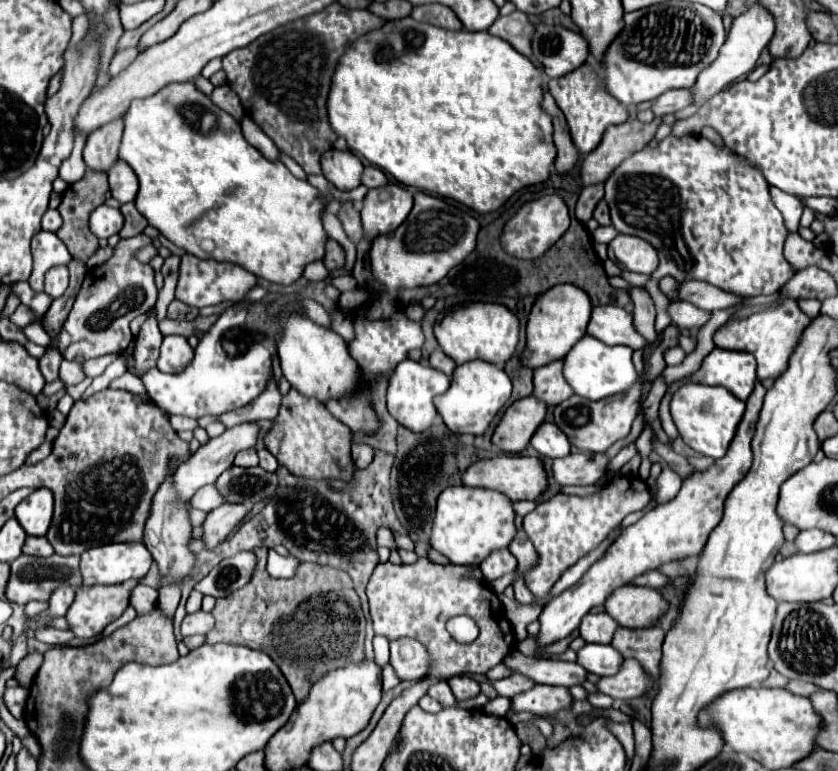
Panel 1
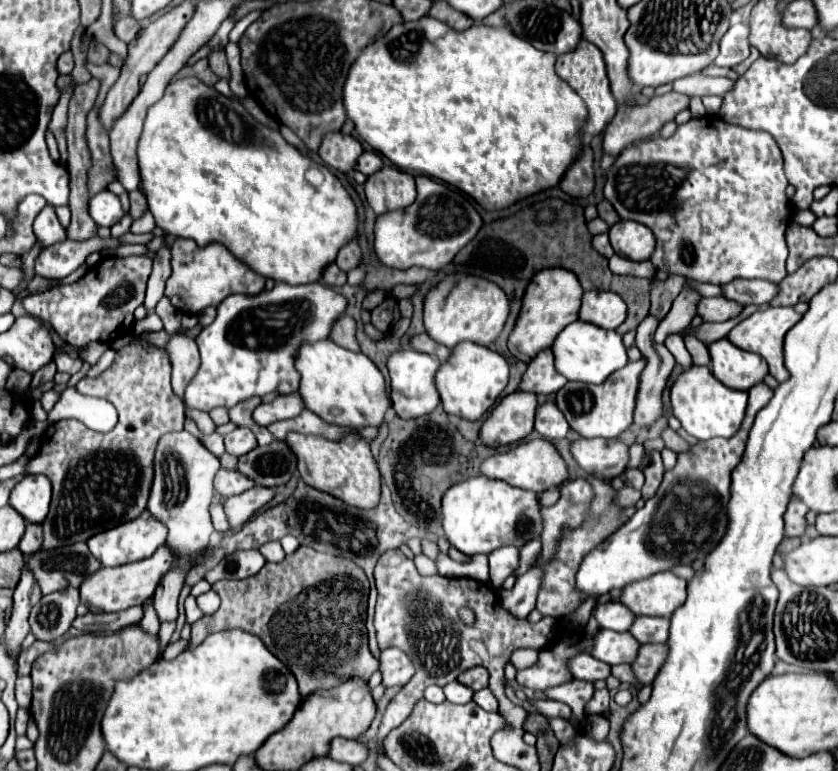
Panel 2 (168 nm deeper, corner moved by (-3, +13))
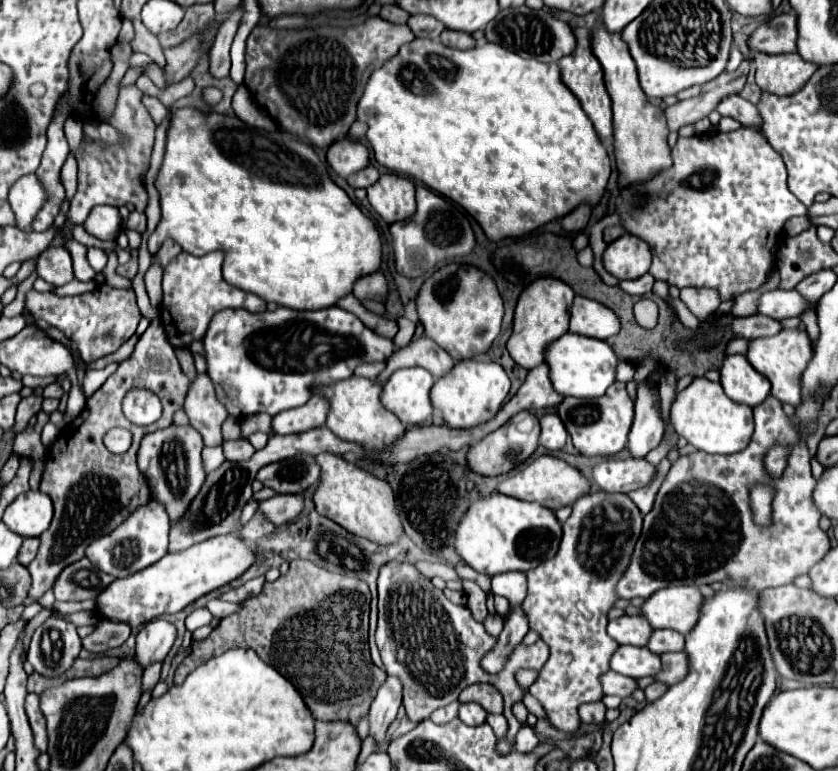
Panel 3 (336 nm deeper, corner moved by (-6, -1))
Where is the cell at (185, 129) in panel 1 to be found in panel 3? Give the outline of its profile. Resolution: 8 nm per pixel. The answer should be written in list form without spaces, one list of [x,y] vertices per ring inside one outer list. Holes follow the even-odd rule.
[[[195,107],[173,109],[171,119],[169,119],[169,129],[167,129],[165,157],[163,157],[163,165],[155,177],[155,189],[159,191],[159,201],[161,201],[161,221],[159,221],[157,229],[153,231],[153,235],[149,237],[149,253],[155,255],[165,239],[173,239],[173,241],[181,243],[183,251],[187,251],[191,255],[205,255],[209,251],[221,249],[225,253],[225,261],[223,261],[225,281],[231,283],[233,287],[257,293],[265,301],[275,301],[277,305],[299,309],[299,311],[315,311],[315,309],[331,307],[337,303],[339,295],[347,295],[347,291],[351,291],[351,283],[355,283],[355,279],[359,275],[379,269],[381,239],[379,239],[375,225],[361,213],[361,209],[349,199],[349,195],[331,181],[327,167],[319,161],[313,147],[309,147],[307,143],[301,143],[297,139],[293,141],[281,133],[267,131],[267,135],[265,135],[263,129],[253,131],[239,117],[231,117],[231,115],[223,115],[223,113],[215,113],[215,111],[205,113]]]

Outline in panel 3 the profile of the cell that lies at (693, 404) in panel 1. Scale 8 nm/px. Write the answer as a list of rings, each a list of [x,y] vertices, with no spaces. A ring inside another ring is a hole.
[[[695,377],[689,387],[677,393],[671,405],[671,423],[677,435],[685,437],[689,445],[705,453],[739,453],[747,447],[753,435],[753,413],[751,407],[733,403],[721,389],[721,383]]]

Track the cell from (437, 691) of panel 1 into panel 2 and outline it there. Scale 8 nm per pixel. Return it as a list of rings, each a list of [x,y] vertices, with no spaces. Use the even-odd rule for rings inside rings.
[[[452,681],[450,685],[444,687],[444,693],[446,693],[446,699],[450,703],[470,703],[472,701],[472,689],[468,689],[466,685],[460,685],[458,681]]]

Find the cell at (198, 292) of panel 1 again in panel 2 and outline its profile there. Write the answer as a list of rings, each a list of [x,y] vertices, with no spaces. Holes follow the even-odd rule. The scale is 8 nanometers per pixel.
[[[174,239],[172,243],[172,275],[166,281],[164,295],[180,313],[202,313],[210,305],[218,305],[232,293],[258,295],[264,289],[264,277],[240,263],[224,245],[208,243],[198,247],[192,239]]]

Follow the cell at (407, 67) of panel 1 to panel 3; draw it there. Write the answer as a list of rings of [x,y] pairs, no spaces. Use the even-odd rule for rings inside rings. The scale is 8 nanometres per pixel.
[[[413,39],[411,43],[401,45],[399,53],[395,57],[391,57],[389,61],[385,61],[379,69],[375,69],[365,85],[363,97],[359,99],[357,105],[357,119],[367,123],[367,139],[373,147],[373,155],[375,159],[387,167],[393,173],[403,173],[409,175],[413,179],[423,181],[427,187],[431,187],[433,191],[439,191],[441,195],[453,199],[455,203],[459,203],[461,207],[465,207],[465,211],[469,215],[475,217],[475,221],[483,227],[485,235],[493,241],[499,241],[503,237],[519,237],[523,233],[529,233],[545,223],[549,223],[551,219],[563,217],[567,211],[575,209],[581,203],[599,203],[609,173],[611,173],[611,161],[607,157],[605,147],[601,145],[589,117],[583,113],[583,109],[579,107],[579,101],[575,99],[575,95],[571,95],[567,91],[567,87],[561,81],[559,75],[559,65],[557,63],[539,63],[539,61],[527,61],[519,55],[515,55],[513,51],[497,45],[497,43],[479,43],[473,49],[451,49],[445,47],[441,41],[433,41],[433,39]]]

